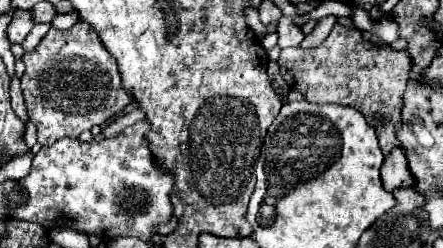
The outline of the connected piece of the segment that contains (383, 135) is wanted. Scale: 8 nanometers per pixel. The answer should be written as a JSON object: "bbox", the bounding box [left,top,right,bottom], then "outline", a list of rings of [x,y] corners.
{"bbox":[278,24,412,154],"outline":[[[336,24],[330,36],[314,50],[284,48],[278,58],[280,74],[290,88],[298,88],[306,100],[322,104],[340,104],[356,108],[370,126],[376,128],[382,154],[396,148],[396,130],[400,126],[402,92],[412,68],[412,60],[402,50],[392,50],[378,36]]]}

